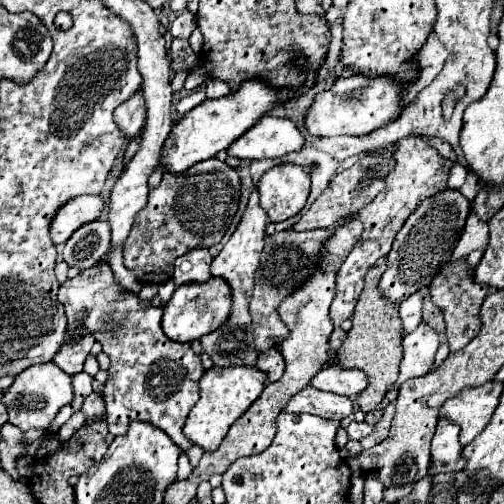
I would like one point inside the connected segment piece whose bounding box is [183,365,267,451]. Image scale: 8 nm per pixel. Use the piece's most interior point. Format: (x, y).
(225, 393)

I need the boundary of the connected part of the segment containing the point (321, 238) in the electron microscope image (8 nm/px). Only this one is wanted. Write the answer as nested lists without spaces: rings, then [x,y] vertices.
[[[335,227],[331,229],[311,229],[311,231],[279,231],[273,235],[265,237],[265,247],[261,253],[261,263],[255,275],[255,287],[253,287],[253,295],[251,295],[251,303],[249,303],[249,313],[251,313],[251,329],[253,329],[253,341],[255,341],[255,349],[267,351],[271,347],[275,347],[273,337],[287,337],[289,329],[287,325],[283,325],[283,319],[279,317],[277,307],[281,305],[281,301],[285,297],[289,297],[295,289],[299,289],[313,273],[315,269],[319,269],[319,265],[323,265],[325,255],[323,255],[323,247],[325,241],[335,233]]]

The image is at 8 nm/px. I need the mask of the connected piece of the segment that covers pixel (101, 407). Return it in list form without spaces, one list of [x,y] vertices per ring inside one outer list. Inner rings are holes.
[[[93,392],[85,399],[83,407],[81,407],[81,413],[87,417],[85,425],[93,425],[95,421],[101,421],[105,415],[105,401],[99,393]]]

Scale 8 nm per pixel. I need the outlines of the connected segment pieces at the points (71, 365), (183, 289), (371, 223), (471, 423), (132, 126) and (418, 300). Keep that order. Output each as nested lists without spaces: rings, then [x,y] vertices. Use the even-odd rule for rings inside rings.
[[[87,333],[79,343],[69,345],[69,349],[67,349],[67,345],[63,345],[63,347],[59,349],[59,353],[53,357],[53,363],[55,363],[57,367],[61,367],[61,369],[67,369],[69,375],[79,373],[79,371],[83,371],[85,357],[87,357],[87,353],[91,351],[93,343],[95,343],[95,337],[93,337],[91,333]]]
[[[211,277],[203,285],[181,285],[175,289],[171,301],[163,307],[163,333],[171,341],[191,343],[207,333],[213,333],[227,321],[231,311],[231,289],[221,277]]]
[[[409,135],[397,143],[395,161],[397,161],[395,169],[385,179],[387,187],[373,199],[373,203],[369,203],[357,213],[357,219],[363,223],[363,233],[359,241],[353,245],[353,249],[349,251],[341,269],[337,271],[337,291],[329,309],[329,315],[333,321],[333,333],[329,337],[331,351],[339,351],[339,347],[343,345],[343,339],[347,337],[347,331],[341,327],[341,323],[345,319],[351,319],[353,315],[359,293],[363,289],[365,273],[377,263],[379,257],[385,257],[391,251],[391,245],[399,229],[403,227],[407,217],[421,205],[421,201],[425,201],[427,197],[433,197],[435,193],[441,193],[447,187],[449,169],[453,167],[453,161],[435,153],[435,149],[431,149],[427,141],[423,141],[419,135]]]
[[[487,381],[479,387],[465,389],[453,399],[447,399],[441,407],[439,417],[447,417],[451,423],[461,427],[459,441],[461,445],[469,445],[469,441],[475,439],[477,433],[483,431],[483,427],[489,423],[497,403],[499,395],[503,391],[503,383]]]
[[[141,91],[135,93],[133,97],[129,97],[125,103],[121,103],[121,105],[115,109],[113,119],[115,119],[115,123],[117,123],[119,129],[121,129],[121,133],[123,133],[127,139],[137,137],[137,133],[141,131],[143,121],[145,121],[145,105],[143,105],[143,95],[141,95]]]
[[[415,293],[403,303],[399,303],[399,317],[403,321],[403,333],[411,333],[421,323],[421,307],[423,307],[423,293]]]

